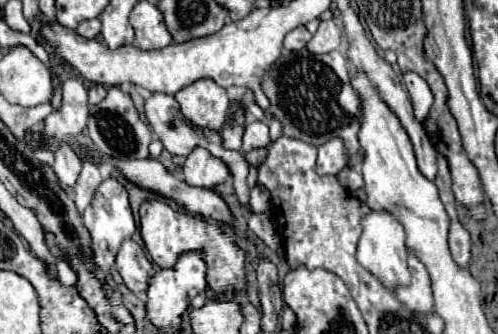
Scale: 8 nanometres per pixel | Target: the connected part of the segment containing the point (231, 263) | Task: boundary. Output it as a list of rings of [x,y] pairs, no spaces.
[[[156,198],[140,206],[140,232],[150,258],[160,268],[174,266],[178,254],[186,250],[200,250],[208,262],[208,284],[212,292],[216,294],[224,294],[228,290],[240,292],[242,286],[246,284],[244,252],[236,246],[236,236],[230,230],[224,232],[216,222],[202,220],[200,216],[188,214],[172,202]]]

